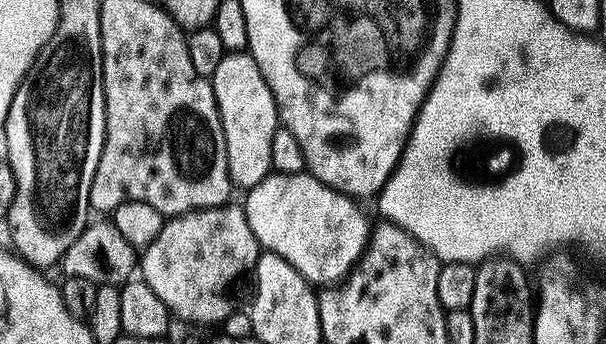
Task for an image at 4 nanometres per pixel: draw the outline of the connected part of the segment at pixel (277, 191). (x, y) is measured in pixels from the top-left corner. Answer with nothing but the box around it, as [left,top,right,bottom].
[242,173,370,285]

